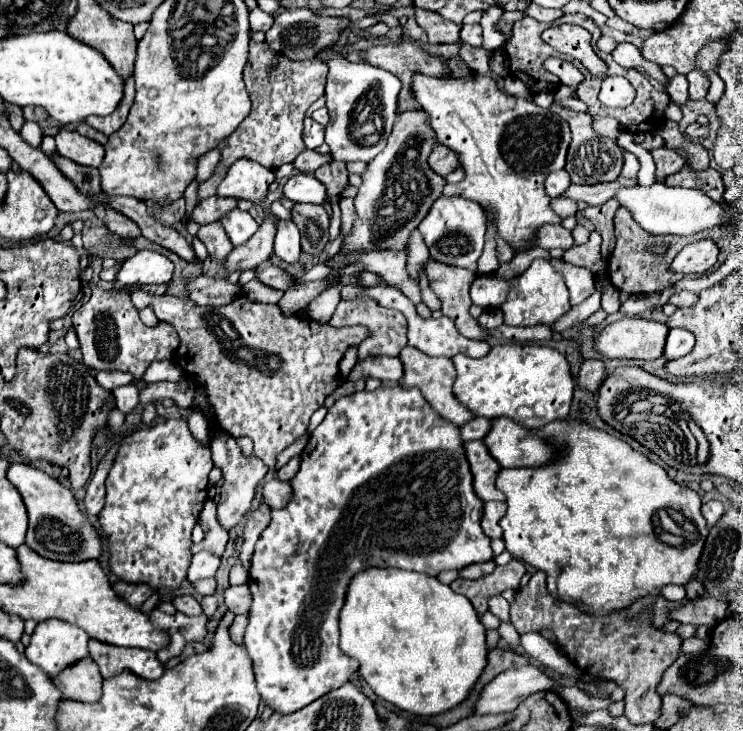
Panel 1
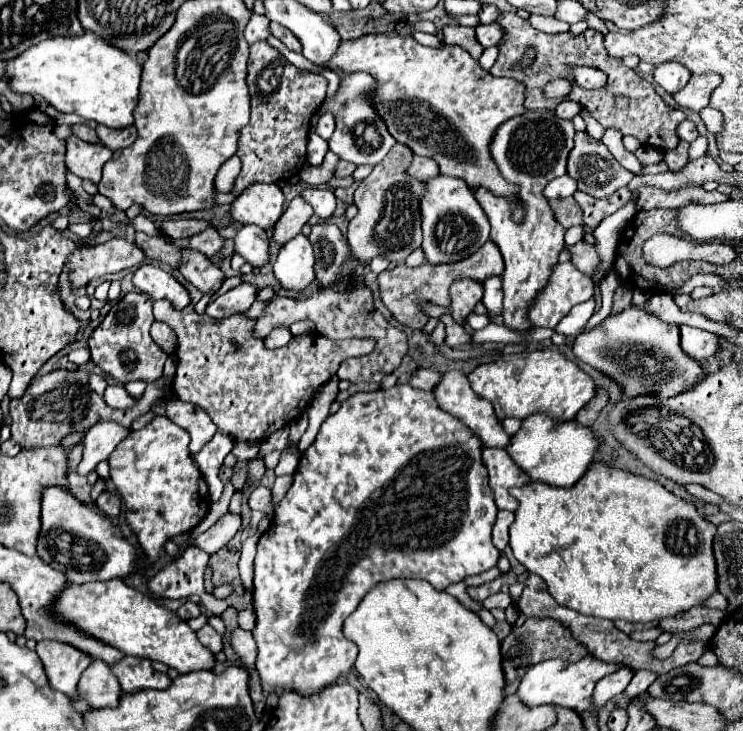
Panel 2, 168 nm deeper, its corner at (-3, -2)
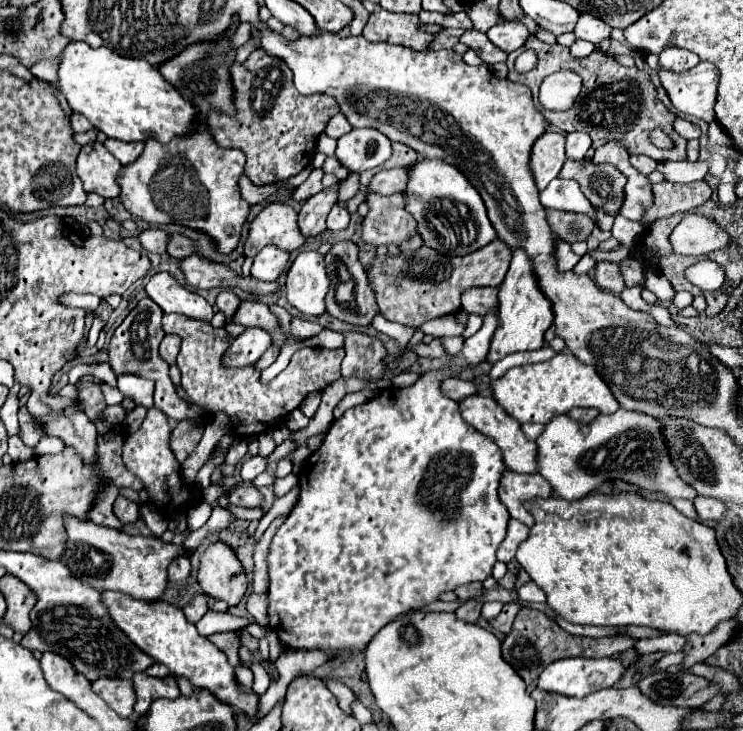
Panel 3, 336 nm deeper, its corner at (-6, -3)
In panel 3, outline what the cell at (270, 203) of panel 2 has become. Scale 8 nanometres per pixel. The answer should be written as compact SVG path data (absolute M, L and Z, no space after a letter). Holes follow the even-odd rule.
M266 203L264 209L260 211L260 215L254 219L254 223L250 227L250 235L246 239L244 253L246 253L246 257L254 257L266 245L276 245L278 249L282 249L286 253L292 253L292 251L298 251L304 243L306 243L306 237L298 229L296 211L286 203Z

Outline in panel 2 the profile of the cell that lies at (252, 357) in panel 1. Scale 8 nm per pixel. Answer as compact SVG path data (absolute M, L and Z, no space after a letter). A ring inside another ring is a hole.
M153 300L153 316L155 320L169 324L177 334L177 372L173 378L173 390L179 396L179 400L201 406L223 434L229 434L233 440L239 442L263 442L279 428L287 426L293 418L307 410L307 404L313 398L317 386L325 384L339 370L343 360L351 356L371 354L371 350L375 348L375 338L331 340L323 334L307 334L293 336L287 346L269 350L263 338L255 336L255 320L247 318L245 312L227 316L223 320L189 322L185 320L183 312L171 306L171 302L167 300Z

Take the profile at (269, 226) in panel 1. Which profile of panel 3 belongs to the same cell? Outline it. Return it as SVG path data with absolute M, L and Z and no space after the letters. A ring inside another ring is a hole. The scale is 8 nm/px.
M340 181L328 189L322 189L308 201L304 201L302 211L298 215L298 225L302 235L310 237L326 231L326 215L330 213L332 205L338 201L338 189L340 189Z

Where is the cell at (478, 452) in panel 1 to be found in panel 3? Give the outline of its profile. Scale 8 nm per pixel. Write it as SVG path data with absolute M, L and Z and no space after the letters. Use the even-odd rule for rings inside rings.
M512 471L504 473L500 481L500 501L508 507L510 515L522 521L526 527L534 525L534 517L526 511L524 501L536 497L552 497L550 483L542 475L514 475Z

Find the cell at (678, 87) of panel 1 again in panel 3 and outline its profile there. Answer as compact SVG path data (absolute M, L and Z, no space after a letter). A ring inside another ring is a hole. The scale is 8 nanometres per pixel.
M668 47L660 53L660 67L664 69L672 69L672 71L686 71L690 67L694 67L700 59L684 49L678 47Z

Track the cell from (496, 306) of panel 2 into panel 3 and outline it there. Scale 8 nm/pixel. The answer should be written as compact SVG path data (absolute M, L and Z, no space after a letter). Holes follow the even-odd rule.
M498 309L492 311L488 317L484 317L484 327L476 335L472 335L470 339L464 341L462 351L458 355L454 355L448 365L442 365L438 371L424 373L410 387L404 387L404 389L388 387L388 389L380 391L380 395L370 399L368 403L348 409L344 413L344 417L336 419L332 423L332 427L326 431L324 443L302 463L302 471L298 475L298 479L300 479L298 503L294 505L294 509L290 511L290 515L286 517L286 521L282 523L278 533L274 535L270 555L268 555L268 563L270 563L270 569L268 569L268 573L270 573L270 589L268 589L270 627L278 633L280 641L286 647L290 647L290 649L322 649L322 651L340 651L342 649L342 653L338 653L338 657L346 659L350 655L360 653L368 645L368 641L400 613L420 609L420 607L436 601L438 595L444 591L454 591L460 585L484 581L486 577L492 575L492 567L496 563L496 551L506 537L506 527L510 521L510 513L508 513L506 505L498 499L500 479L506 471L504 457L502 457L502 451L498 449L498 445L490 437L474 431L474 427L470 427L460 417L458 403L448 399L442 393L440 385L442 385L442 381L446 381L450 377L458 377L462 371L476 367L478 363L482 363L486 359L488 349L490 349L488 343L494 335L494 327L498 327Z

